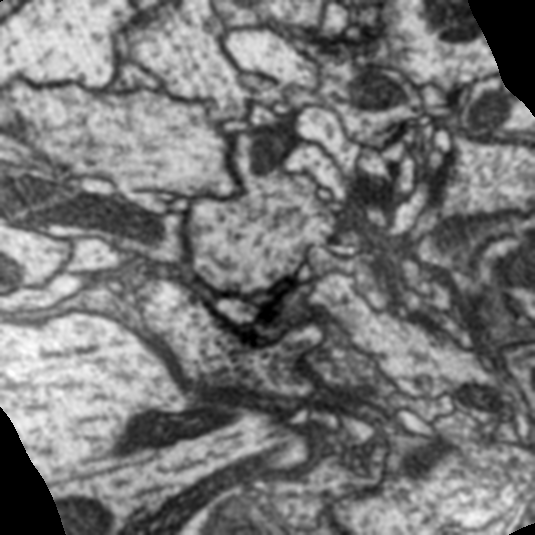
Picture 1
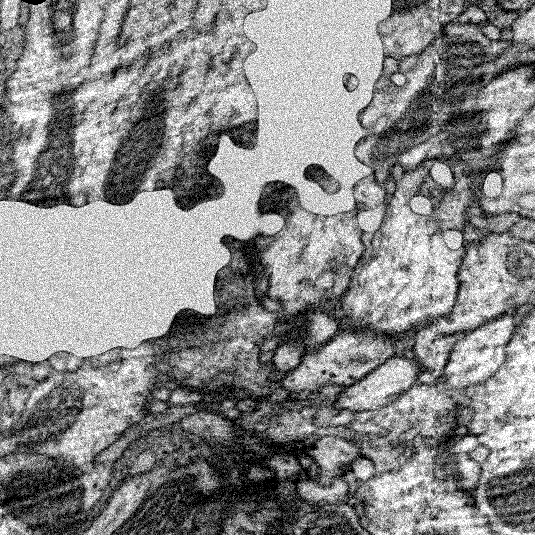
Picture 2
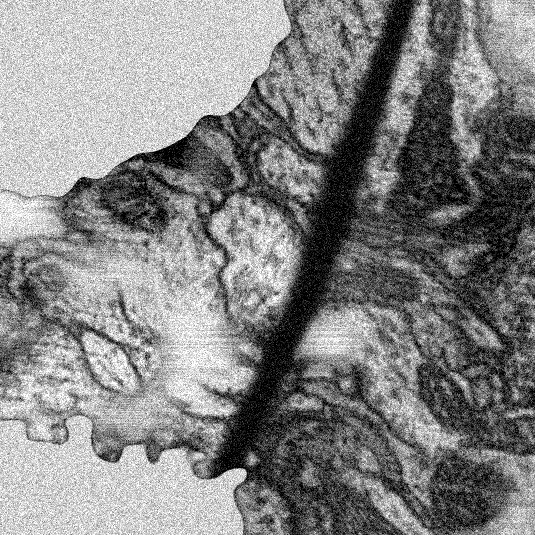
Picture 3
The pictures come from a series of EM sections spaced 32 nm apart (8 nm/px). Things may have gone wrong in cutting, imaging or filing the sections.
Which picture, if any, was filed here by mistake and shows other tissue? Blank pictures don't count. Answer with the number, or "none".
none

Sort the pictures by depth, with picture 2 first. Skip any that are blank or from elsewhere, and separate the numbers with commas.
2, 3, 1

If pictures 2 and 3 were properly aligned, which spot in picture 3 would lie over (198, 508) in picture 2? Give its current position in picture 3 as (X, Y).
(311, 505)

